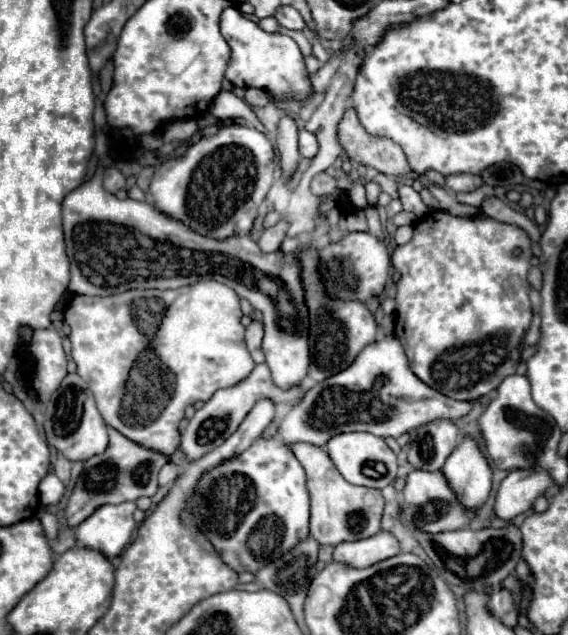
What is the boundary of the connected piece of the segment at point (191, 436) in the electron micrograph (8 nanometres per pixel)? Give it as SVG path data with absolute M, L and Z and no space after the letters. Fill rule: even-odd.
M265 363L257 365L253 369L253 373L241 381L239 385L227 387L227 389L219 389L201 409L195 411L195 415L189 419L187 429L181 435L181 449L185 451L185 455L193 461L203 457L205 453L213 451L217 445L221 445L229 435L235 433L235 429L241 425L241 421L247 417L247 413L253 409L255 401L261 401L263 397L267 397L271 403L279 405L295 405L301 397L303 397L305 389L301 385L295 385L295 389L275 389L275 385L271 385L271 371L267 369Z

